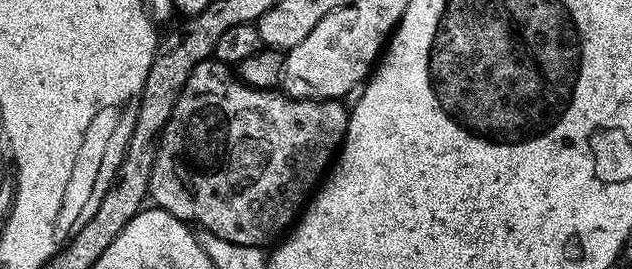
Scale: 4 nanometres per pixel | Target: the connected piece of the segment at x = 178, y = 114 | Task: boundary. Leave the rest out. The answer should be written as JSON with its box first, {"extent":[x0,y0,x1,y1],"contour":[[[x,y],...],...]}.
{"extent":[149,57,350,248],"contour":[[[211,57],[204,60],[196,69],[192,69],[192,77],[184,85],[180,93],[180,101],[176,101],[176,109],[172,109],[172,117],[168,117],[168,125],[164,125],[162,138],[158,140],[158,152],[154,154],[152,165],[152,181],[149,198],[154,199],[159,208],[175,215],[187,225],[197,225],[216,233],[216,237],[224,237],[224,241],[232,241],[236,245],[252,245],[265,248],[266,243],[273,244],[279,237],[291,230],[296,216],[305,208],[312,192],[319,186],[320,180],[327,174],[336,152],[346,138],[350,111],[342,99],[293,99],[278,89],[261,91],[255,87],[244,85],[237,74],[227,64]]]}

